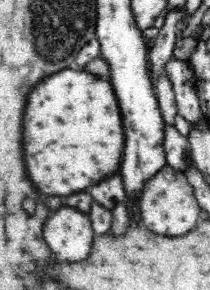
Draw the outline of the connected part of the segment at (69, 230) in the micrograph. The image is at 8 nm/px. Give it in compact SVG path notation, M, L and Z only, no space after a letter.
M60 206L44 222L44 240L64 262L88 258L94 234L88 214L72 206Z

